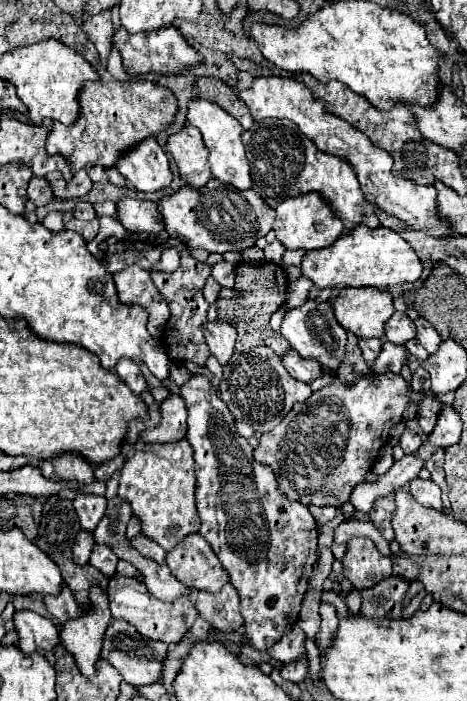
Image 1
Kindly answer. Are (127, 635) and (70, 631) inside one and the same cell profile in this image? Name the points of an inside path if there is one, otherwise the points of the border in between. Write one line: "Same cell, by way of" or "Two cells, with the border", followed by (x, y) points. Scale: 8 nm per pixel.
Two cells, with the border (101, 658), (103, 638), (105, 632), (107, 631), (107, 628), (109, 627), (109, 624), (112, 622), (112, 619)

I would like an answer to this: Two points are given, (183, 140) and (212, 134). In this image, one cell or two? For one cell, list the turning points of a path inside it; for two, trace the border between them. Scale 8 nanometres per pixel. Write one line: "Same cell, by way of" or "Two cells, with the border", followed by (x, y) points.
Two cells, with the border (187, 123), (192, 124), (193, 126), (196, 126), (199, 129), (203, 142), (205, 143), (207, 150), (209, 150), (208, 163), (212, 175), (214, 177)

